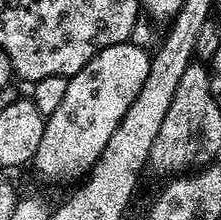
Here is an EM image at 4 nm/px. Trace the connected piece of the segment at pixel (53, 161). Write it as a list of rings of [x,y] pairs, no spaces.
[[[129,42],[108,46],[100,50],[100,54],[96,54],[92,62],[84,66],[84,70],[69,77],[67,90],[60,106],[46,117],[44,138],[40,138],[40,146],[34,155],[32,168],[54,184],[62,184],[65,180],[81,181],[96,162],[96,158],[100,158],[108,138],[112,138],[116,126],[120,126],[120,118],[124,118],[124,113],[127,112],[128,106],[132,106],[136,94],[140,94],[140,86],[144,86],[144,78],[148,78],[150,58],[151,53],[147,49]]]

